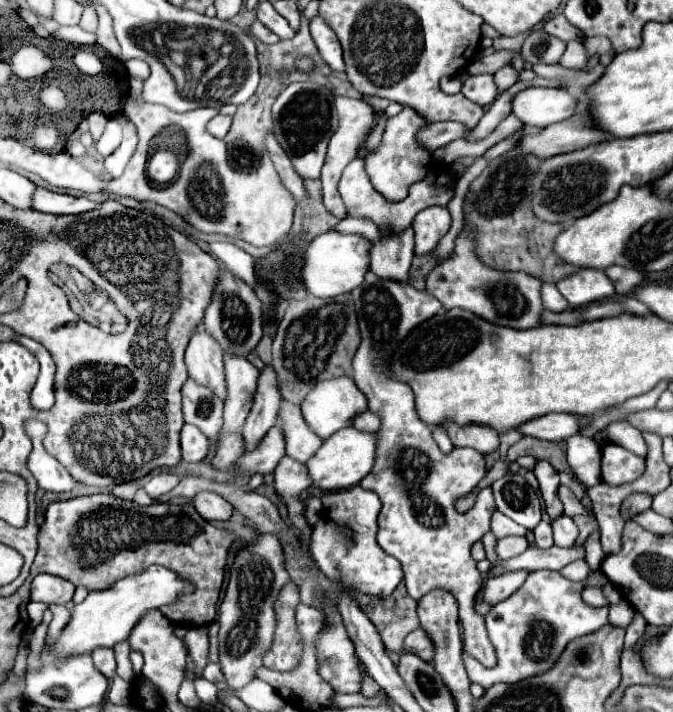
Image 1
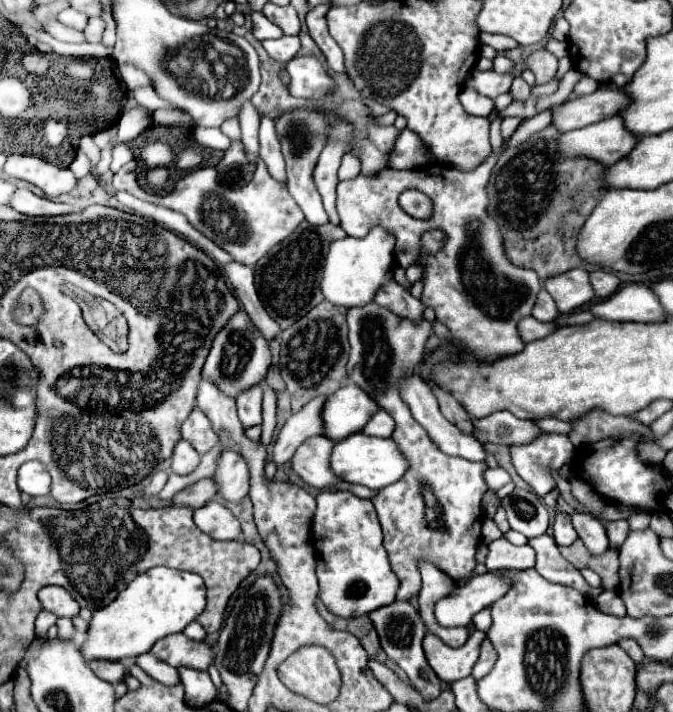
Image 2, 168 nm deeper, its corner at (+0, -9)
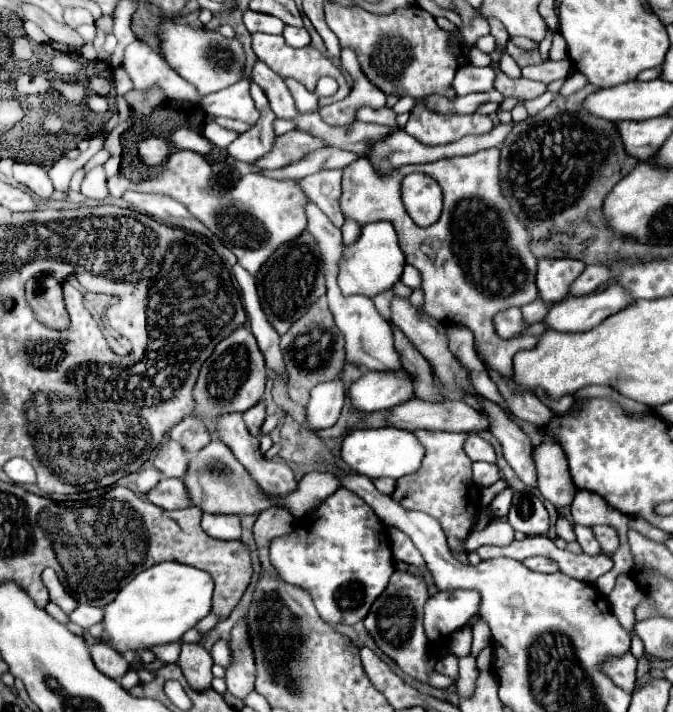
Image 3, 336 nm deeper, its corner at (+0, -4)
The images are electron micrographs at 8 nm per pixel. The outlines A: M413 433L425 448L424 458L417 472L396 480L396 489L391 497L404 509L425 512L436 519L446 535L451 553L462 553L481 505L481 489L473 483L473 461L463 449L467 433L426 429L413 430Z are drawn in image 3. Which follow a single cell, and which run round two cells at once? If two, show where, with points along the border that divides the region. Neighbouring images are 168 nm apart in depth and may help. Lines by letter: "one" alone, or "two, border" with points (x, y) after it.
A: one

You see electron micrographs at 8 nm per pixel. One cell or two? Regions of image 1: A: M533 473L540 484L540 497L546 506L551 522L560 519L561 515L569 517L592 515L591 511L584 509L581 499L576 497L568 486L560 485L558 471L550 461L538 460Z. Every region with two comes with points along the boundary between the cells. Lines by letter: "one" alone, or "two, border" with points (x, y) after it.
A: two, border (560, 485), (557, 488), (557, 496), (564, 514)

